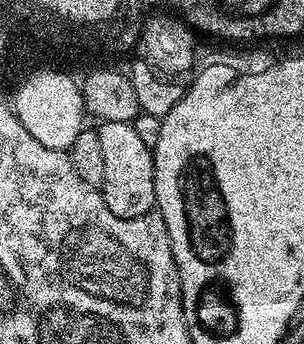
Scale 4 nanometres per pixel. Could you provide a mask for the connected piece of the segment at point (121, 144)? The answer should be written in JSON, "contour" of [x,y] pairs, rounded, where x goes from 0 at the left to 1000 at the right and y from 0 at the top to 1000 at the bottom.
{"contour":[[[391,352],[332,358],[316,372],[316,384],[326,398],[326,424],[339,433],[339,471],[345,500],[352,500],[339,547],[352,608],[365,608],[378,631],[408,637],[470,631],[484,616],[507,610],[516,576],[510,573],[497,430],[470,422],[434,358],[395,358]]]}

